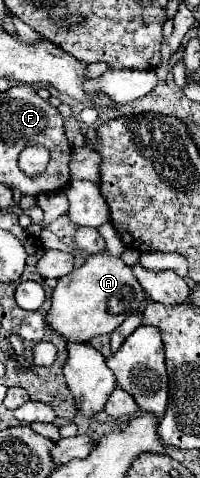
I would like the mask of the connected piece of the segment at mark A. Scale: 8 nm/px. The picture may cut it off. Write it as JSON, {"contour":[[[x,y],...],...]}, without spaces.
{"contour":[[[109,222],[101,224],[99,234],[105,238],[107,252],[89,256],[87,262],[79,268],[75,268],[71,274],[59,278],[53,296],[51,296],[51,308],[45,316],[47,326],[63,336],[63,340],[69,342],[89,342],[95,336],[111,334],[131,312],[139,308],[143,302],[143,288],[133,276],[131,268],[121,262],[121,254],[125,250],[125,244],[117,230]]]}

